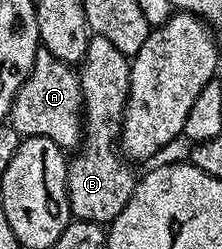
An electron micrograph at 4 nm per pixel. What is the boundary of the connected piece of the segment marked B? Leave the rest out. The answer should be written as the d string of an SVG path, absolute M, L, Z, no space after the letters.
M94 34L90 39L86 55L77 67L78 83L82 89L82 112L84 115L84 133L76 153L69 159L66 167L66 187L71 215L80 222L100 222L109 224L124 212L124 204L134 191L136 174L130 171L131 163L124 160L120 153L119 138L122 132L122 116L126 112L126 97L130 91L131 59L120 48L114 47L104 36Z

